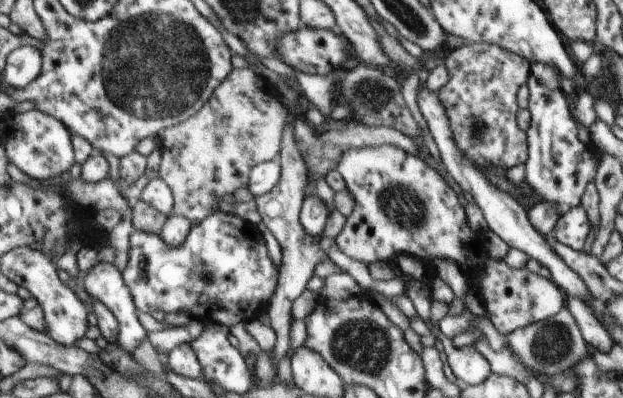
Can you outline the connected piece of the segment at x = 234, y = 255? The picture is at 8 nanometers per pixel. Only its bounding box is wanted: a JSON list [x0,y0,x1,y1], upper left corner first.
[122,210,278,328]

